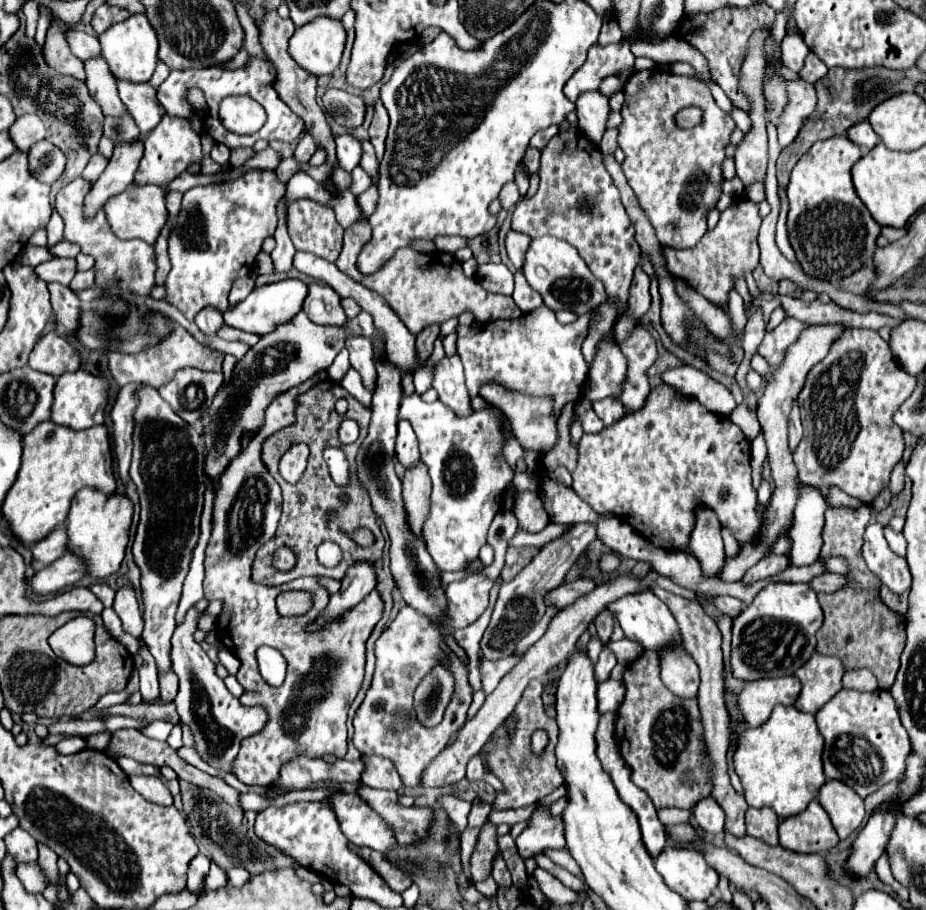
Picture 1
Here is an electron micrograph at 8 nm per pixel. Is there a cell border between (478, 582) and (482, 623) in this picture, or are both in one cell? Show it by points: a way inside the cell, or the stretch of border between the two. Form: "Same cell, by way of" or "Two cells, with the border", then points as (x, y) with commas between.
Two cells, with the border (453, 630), (466, 628), (482, 616), (482, 613), (488, 608), (489, 594), (495, 585), (495, 581)

